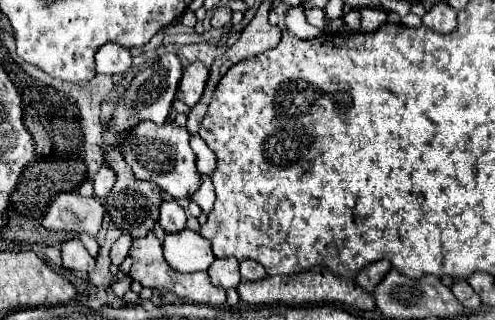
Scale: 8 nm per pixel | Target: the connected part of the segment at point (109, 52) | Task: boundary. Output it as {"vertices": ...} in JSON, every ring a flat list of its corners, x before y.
{"vertices":[[107,42,97,50,95,66,97,74,121,74,131,68,131,52,121,44]]}

